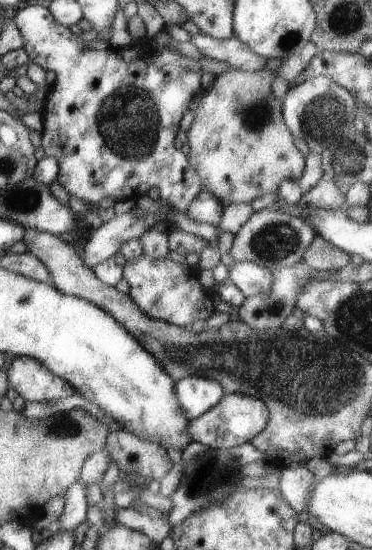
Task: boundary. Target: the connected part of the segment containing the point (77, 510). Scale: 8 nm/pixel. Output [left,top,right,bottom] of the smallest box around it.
[50,482,88,532]

